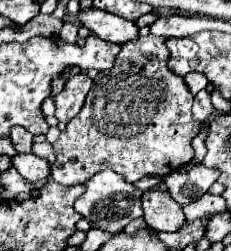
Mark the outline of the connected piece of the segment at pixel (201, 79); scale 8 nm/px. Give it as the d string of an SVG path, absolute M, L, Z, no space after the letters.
M190 72L190 74L186 74L184 76L184 82L190 86L190 92L192 94L198 94L202 88L208 86L208 78L202 72Z

